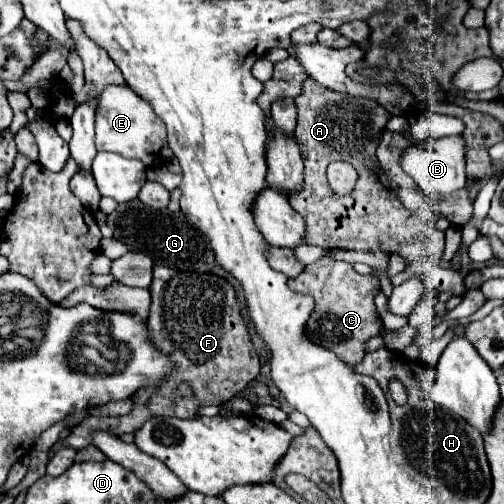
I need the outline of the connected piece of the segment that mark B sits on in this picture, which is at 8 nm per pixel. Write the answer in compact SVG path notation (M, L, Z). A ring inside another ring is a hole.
M441 137L441 139L425 139L411 143L401 153L401 167L403 171L431 197L445 199L451 193L465 187L465 161L463 161L463 139L457 137Z

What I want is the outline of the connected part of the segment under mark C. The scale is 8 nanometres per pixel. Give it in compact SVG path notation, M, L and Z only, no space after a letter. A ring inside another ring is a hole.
M321 257L319 261L307 265L303 273L299 273L295 279L289 279L287 285L297 293L305 293L315 299L315 309L305 327L307 339L323 349L333 351L347 365L361 361L365 355L363 343L379 335L383 325L375 307L379 279L355 273L349 263L333 261L331 257Z

